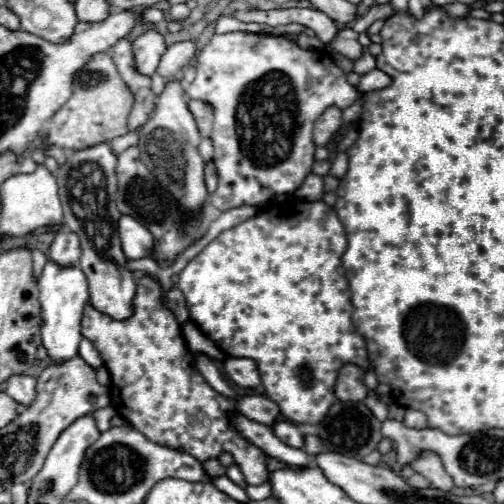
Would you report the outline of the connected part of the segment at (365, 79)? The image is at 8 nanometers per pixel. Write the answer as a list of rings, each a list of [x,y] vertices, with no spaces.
[[[374,69],[374,71],[370,71],[370,73],[366,73],[366,75],[360,77],[358,89],[360,89],[362,93],[368,93],[368,91],[384,89],[384,87],[388,87],[390,83],[392,83],[392,81],[390,81],[390,77],[388,77],[386,73],[382,73],[380,69]]]

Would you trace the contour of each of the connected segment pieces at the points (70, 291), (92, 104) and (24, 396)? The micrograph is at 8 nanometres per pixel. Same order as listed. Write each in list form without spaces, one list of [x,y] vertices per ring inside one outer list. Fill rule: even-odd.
[[[48,261],[38,279],[40,287],[40,319],[42,319],[42,345],[48,351],[48,357],[54,365],[68,361],[78,355],[78,345],[82,339],[80,321],[84,305],[88,303],[88,283],[84,273],[78,267],[62,269],[56,263]]]
[[[96,53],[92,59],[80,69],[74,77],[72,85],[72,97],[54,113],[50,121],[50,131],[48,131],[48,141],[66,147],[66,149],[86,149],[102,141],[112,141],[114,137],[124,135],[126,129],[126,119],[132,109],[134,97],[130,89],[124,85],[112,57],[106,53]]]
[[[12,375],[6,393],[20,405],[30,405],[36,399],[36,379],[30,375]]]

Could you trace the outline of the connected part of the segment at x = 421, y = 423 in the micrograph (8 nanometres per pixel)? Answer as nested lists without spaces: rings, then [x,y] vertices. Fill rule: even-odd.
[[[408,409],[408,411],[406,411],[404,423],[406,423],[408,427],[416,427],[416,429],[428,427],[428,425],[426,425],[426,415],[424,415],[422,411],[416,411],[416,409]]]

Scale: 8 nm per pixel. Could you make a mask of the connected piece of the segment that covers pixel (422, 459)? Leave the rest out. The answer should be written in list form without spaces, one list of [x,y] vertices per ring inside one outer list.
[[[424,451],[424,453],[418,453],[416,461],[412,461],[410,465],[414,471],[422,473],[430,483],[432,487],[440,489],[440,491],[450,491],[454,487],[452,483],[452,477],[446,473],[440,457],[432,451]]]

